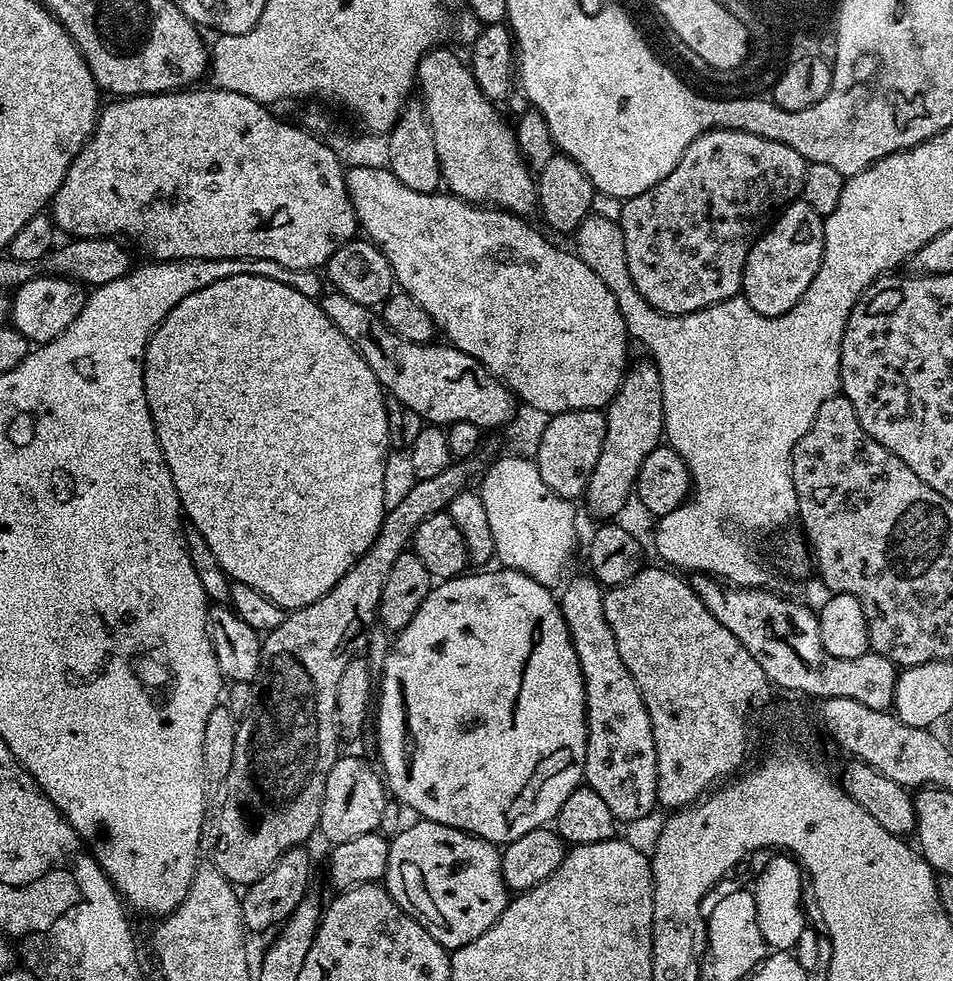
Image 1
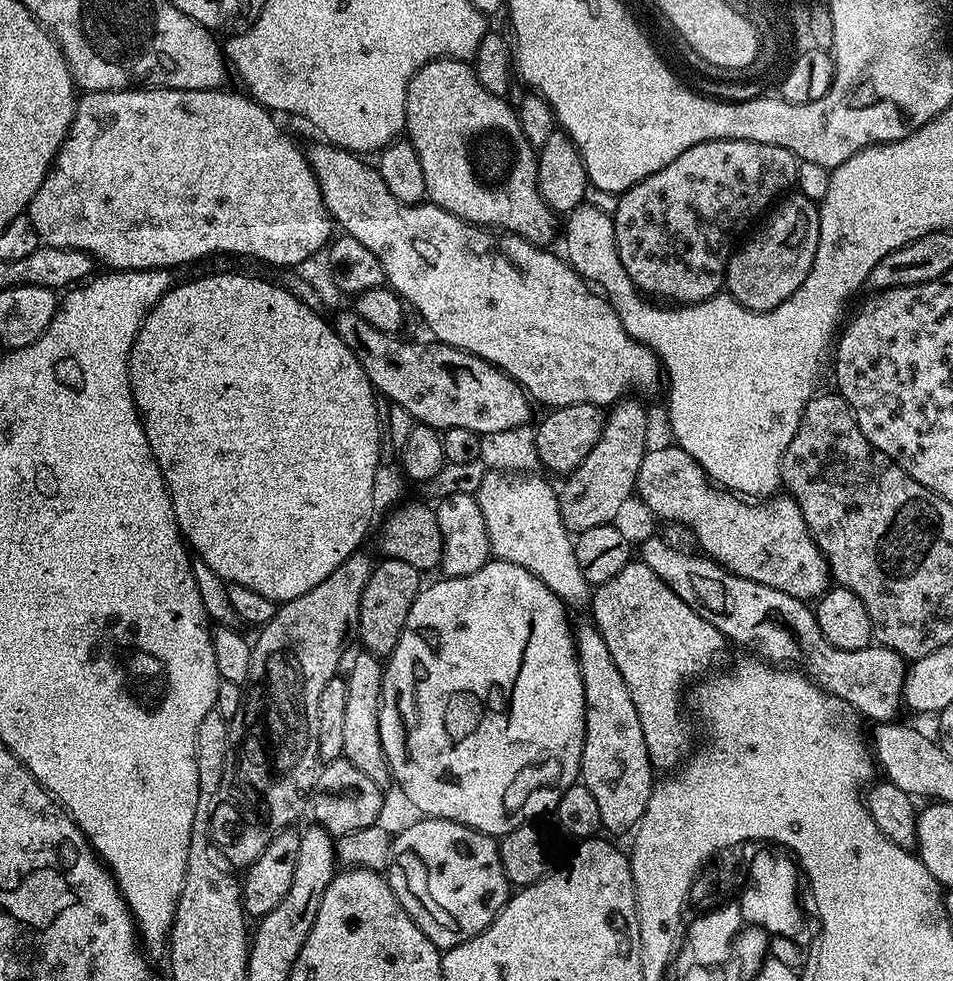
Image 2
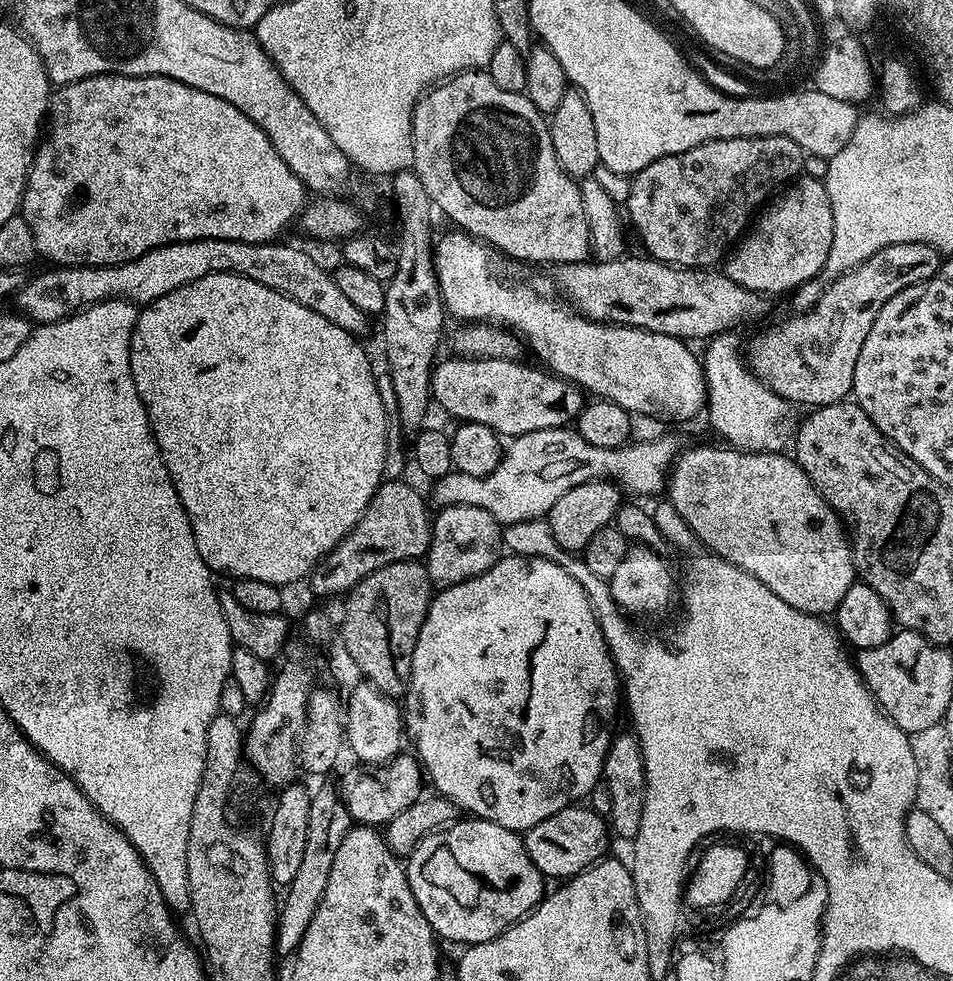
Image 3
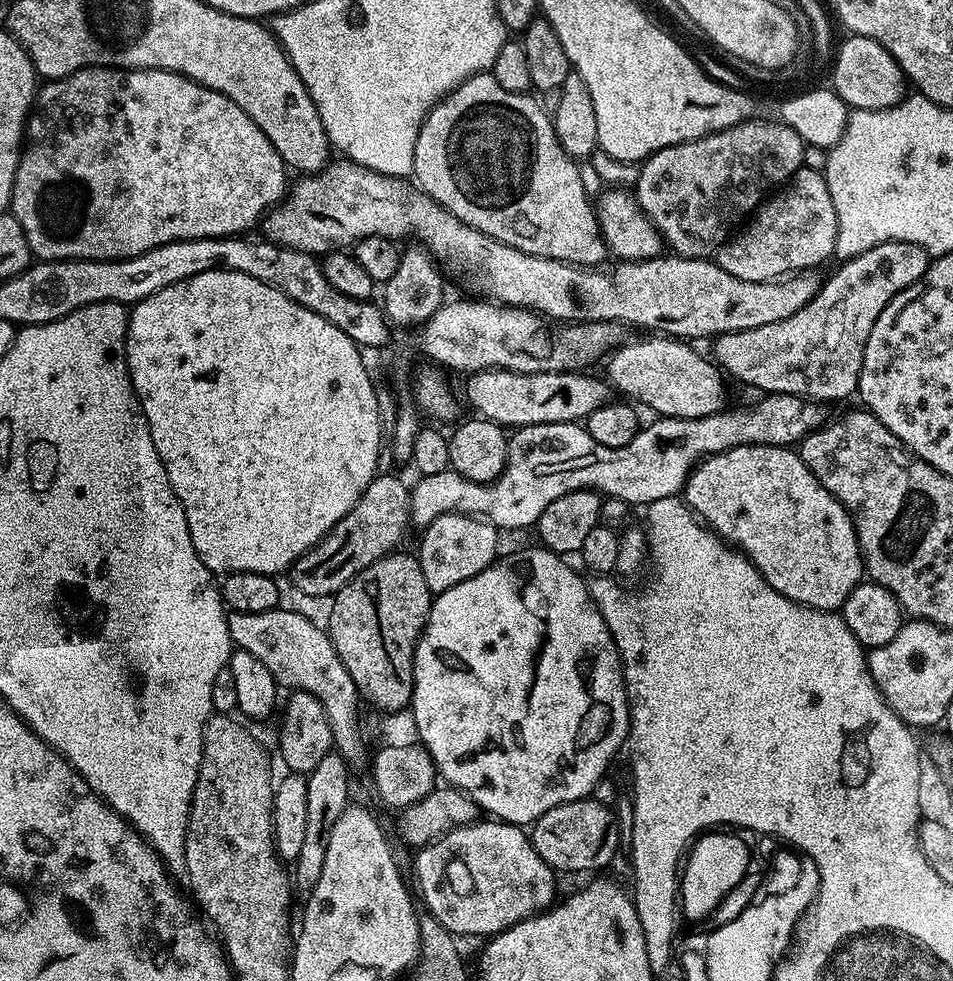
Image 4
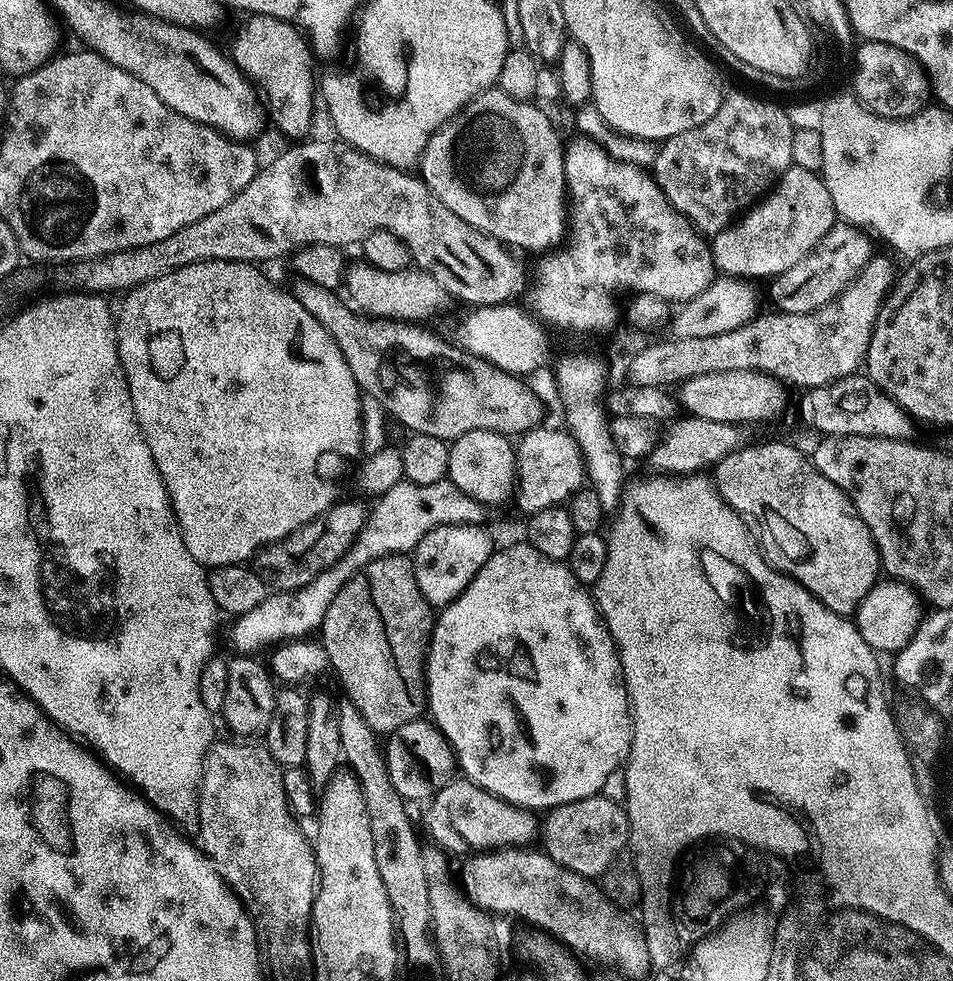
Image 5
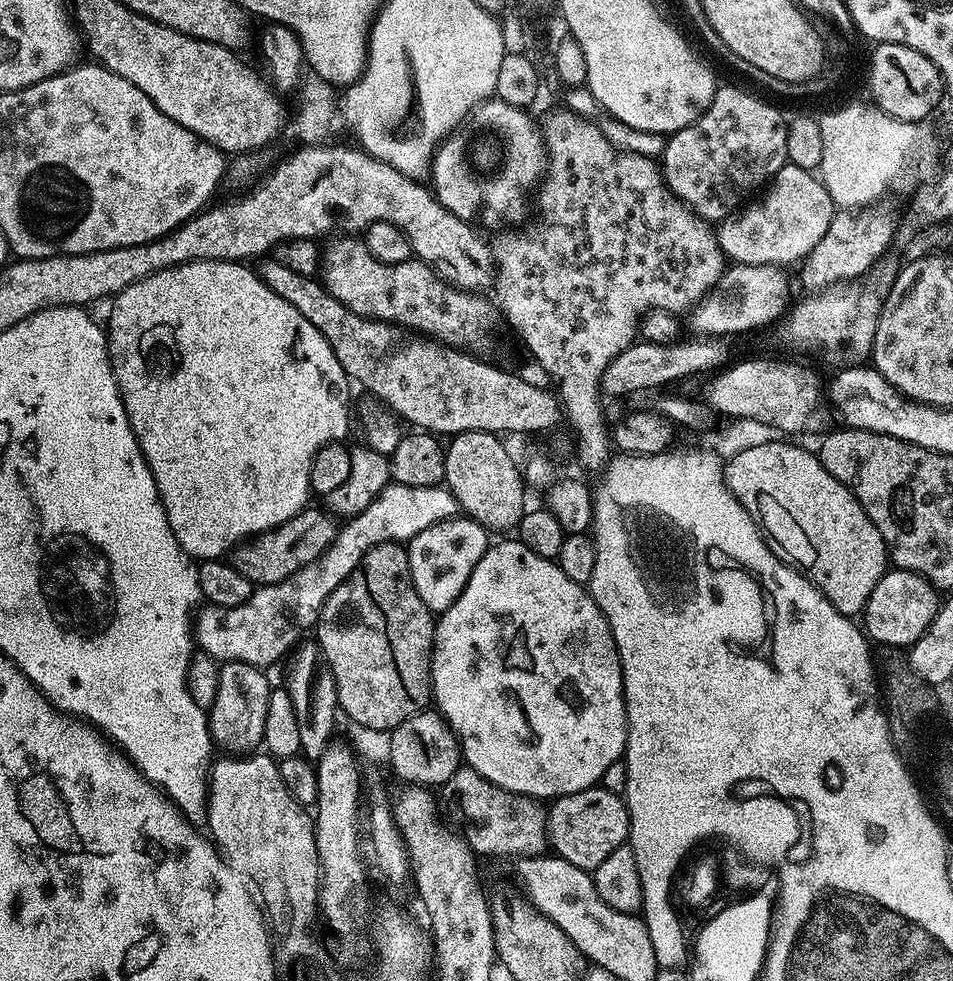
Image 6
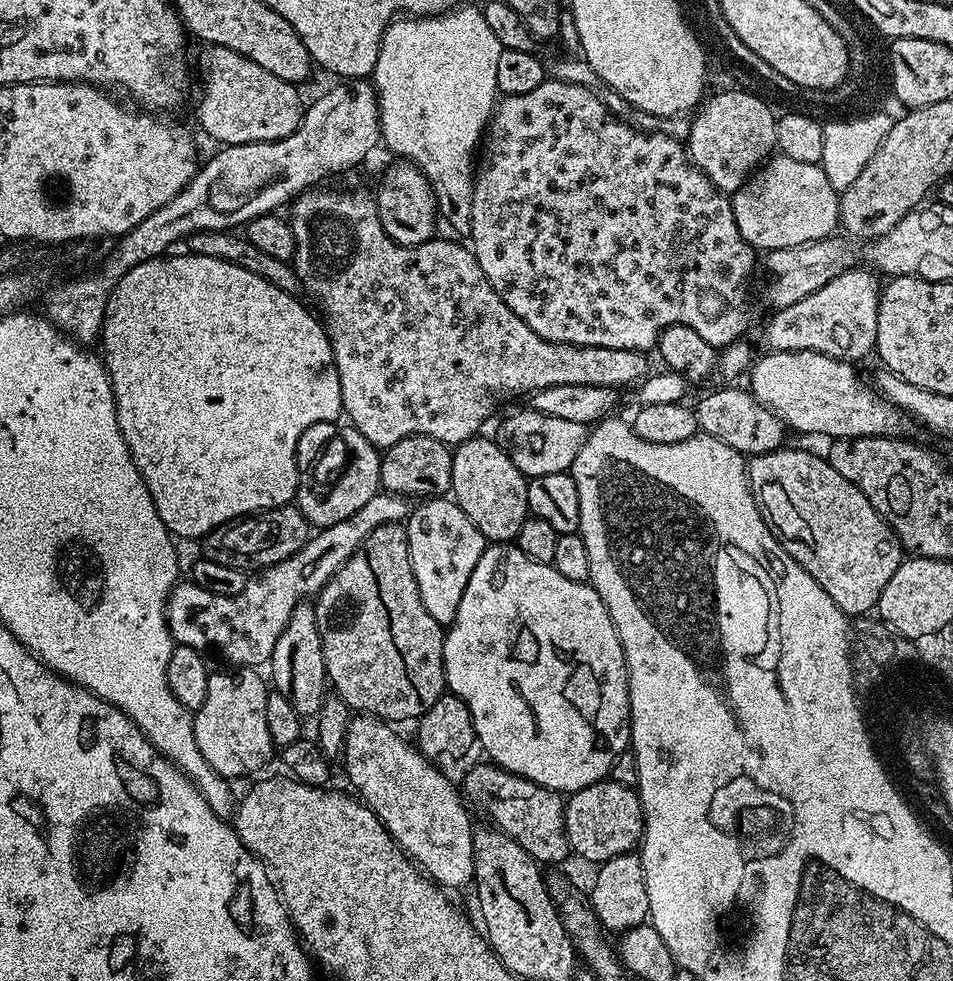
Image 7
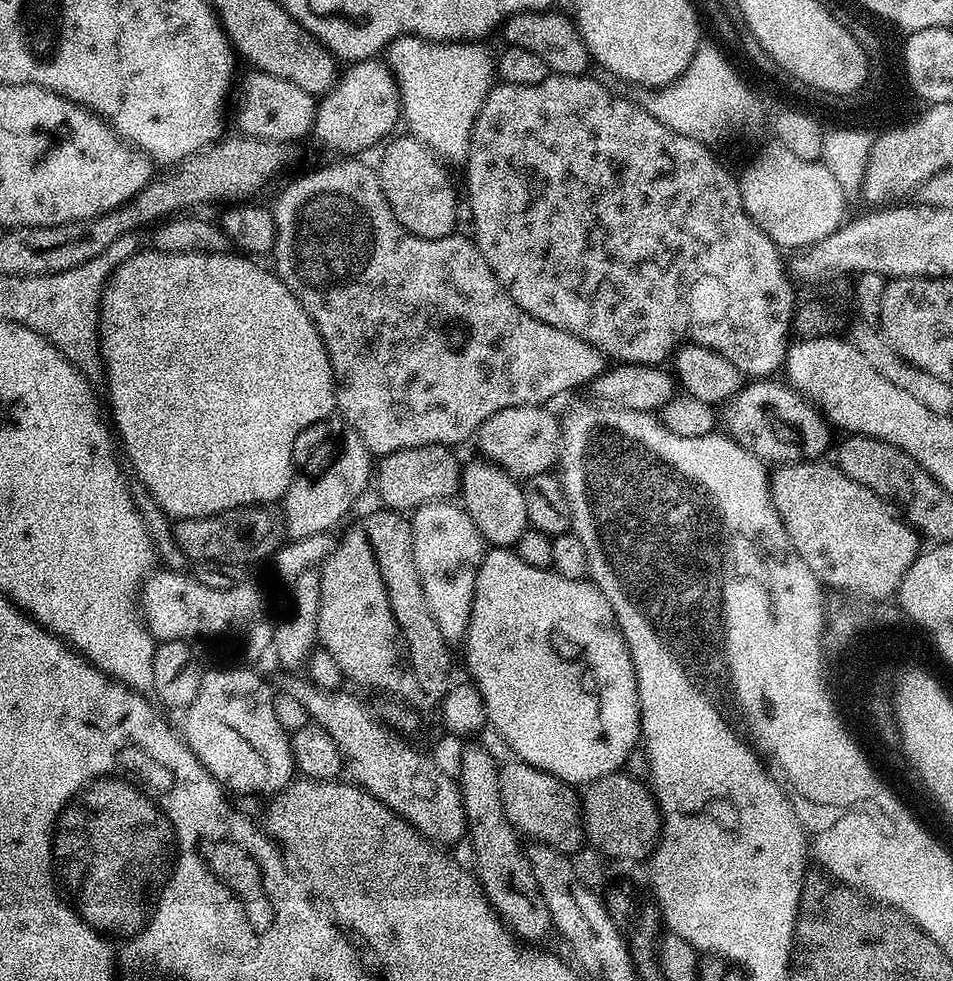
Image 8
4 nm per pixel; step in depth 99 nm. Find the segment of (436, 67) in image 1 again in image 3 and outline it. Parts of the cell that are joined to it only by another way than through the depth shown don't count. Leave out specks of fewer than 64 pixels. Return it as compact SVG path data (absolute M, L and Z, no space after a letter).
M465 70L458 72L455 76L447 77L443 82L437 83L425 91L412 111L412 164L433 205L439 211L441 208L456 223L453 225L457 229L467 232L469 236L475 236L477 240L482 240L485 244L493 246L511 259L527 262L529 265L556 264L555 266L563 266L581 263L589 255L588 223L585 220L580 188L565 175L556 160L554 146L551 144L549 121L534 107L524 92L502 90L502 86L498 86L498 82L494 82L494 78L490 78L487 71Z

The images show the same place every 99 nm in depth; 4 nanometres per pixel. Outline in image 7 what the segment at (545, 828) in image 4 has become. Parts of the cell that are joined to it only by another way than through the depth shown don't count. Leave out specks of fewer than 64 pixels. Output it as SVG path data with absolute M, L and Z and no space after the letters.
M605 778L571 793L564 806L564 829L568 847L584 860L603 862L631 853L644 835L644 815L640 794L635 787Z

